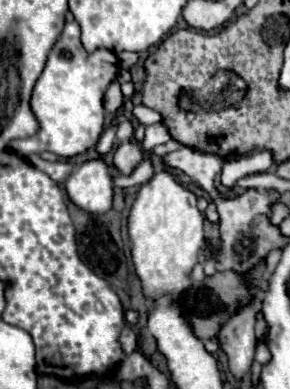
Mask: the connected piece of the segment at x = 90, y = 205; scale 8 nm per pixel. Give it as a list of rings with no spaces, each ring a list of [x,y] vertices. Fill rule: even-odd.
[[[100,158],[78,166],[64,188],[68,198],[88,214],[104,214],[112,208],[112,180]]]

